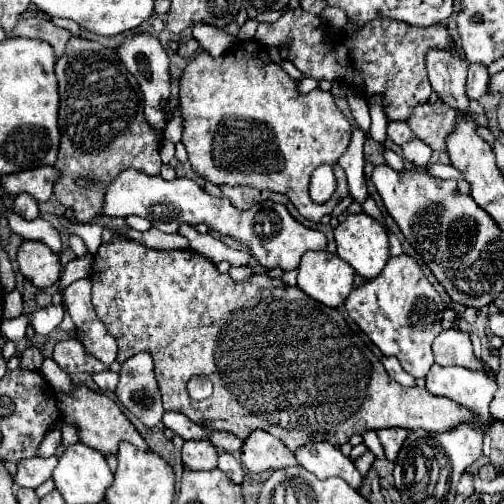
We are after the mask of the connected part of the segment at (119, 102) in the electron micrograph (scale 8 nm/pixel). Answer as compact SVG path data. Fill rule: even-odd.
M70 37L64 55L56 61L56 77L60 85L60 151L56 161L56 171L60 177L54 185L54 197L74 209L76 221L86 223L94 221L96 217L102 217L102 203L104 193L110 181L114 181L122 171L136 169L144 171L148 175L160 175L160 147L162 147L162 135L148 125L144 117L144 105L142 105L142 93L136 77L126 71L122 61L116 57L114 49L102 47L96 41L88 41L84 37ZM76 179L86 179L88 183L80 187Z

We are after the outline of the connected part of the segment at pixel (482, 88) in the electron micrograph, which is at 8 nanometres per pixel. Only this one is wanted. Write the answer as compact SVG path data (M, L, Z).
M472 65L468 67L468 81L466 81L466 95L470 99L480 99L486 93L488 85L488 69L486 65Z

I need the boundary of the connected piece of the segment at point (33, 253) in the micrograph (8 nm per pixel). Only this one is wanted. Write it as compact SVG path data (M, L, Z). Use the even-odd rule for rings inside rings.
M24 241L16 257L20 273L38 289L52 287L60 277L60 259L44 243Z

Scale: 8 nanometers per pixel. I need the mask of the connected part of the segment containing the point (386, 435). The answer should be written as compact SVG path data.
M400 427L380 429L378 431L378 439L380 439L382 447L384 447L384 455L386 455L388 461L396 461L398 451L402 449L406 437L408 437L408 431L406 429L400 429Z

